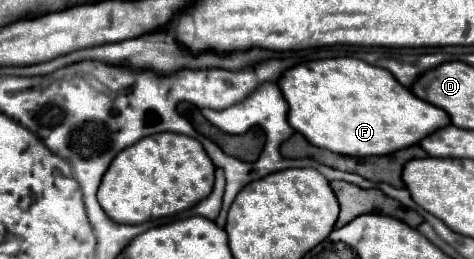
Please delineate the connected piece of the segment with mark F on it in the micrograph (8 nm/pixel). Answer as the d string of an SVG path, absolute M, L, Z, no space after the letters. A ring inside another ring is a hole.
M352 56L312 60L288 68L278 78L278 86L290 106L290 126L310 144L344 156L394 154L450 124L442 108L416 98L384 68Z

